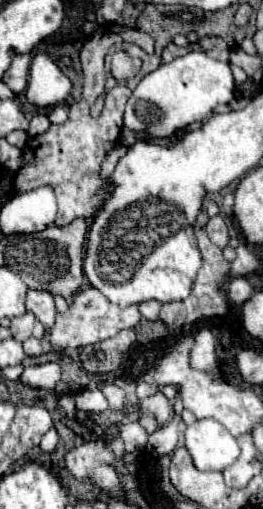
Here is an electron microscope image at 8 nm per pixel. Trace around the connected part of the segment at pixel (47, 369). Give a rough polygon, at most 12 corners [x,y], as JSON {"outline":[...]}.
{"outline":[[55,362],[29,366],[19,380],[31,388],[55,390],[61,368]]}

